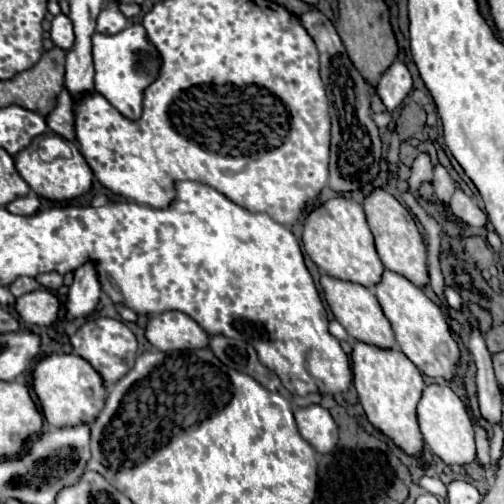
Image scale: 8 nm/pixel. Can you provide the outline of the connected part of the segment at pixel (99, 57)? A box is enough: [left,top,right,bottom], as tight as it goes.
[92,24,160,120]

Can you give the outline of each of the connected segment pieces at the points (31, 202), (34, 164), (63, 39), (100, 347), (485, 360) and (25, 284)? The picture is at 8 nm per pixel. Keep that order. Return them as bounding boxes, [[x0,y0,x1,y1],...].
[[4,194,40,216],[14,140,92,202],[50,14,74,50],[70,318,136,388],[468,324,502,424],[8,276,40,296]]

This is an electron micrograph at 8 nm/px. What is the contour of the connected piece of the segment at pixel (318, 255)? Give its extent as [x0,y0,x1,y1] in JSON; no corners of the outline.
[302,196,384,288]

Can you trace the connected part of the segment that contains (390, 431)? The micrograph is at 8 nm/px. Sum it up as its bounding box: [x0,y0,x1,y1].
[352,342,424,456]

